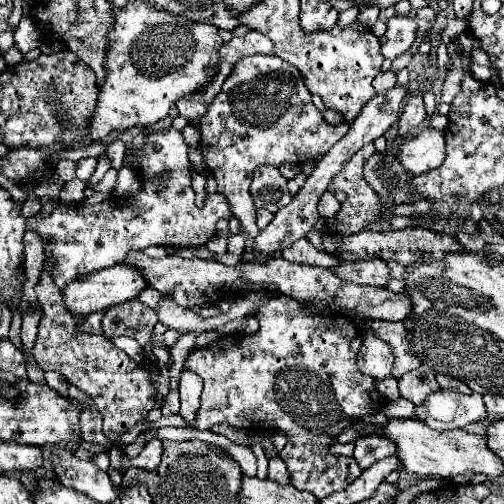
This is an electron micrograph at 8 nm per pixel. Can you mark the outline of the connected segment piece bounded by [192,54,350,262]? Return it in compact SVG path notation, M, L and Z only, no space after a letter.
M252 54L248 58L240 58L240 62L236 62L228 80L224 82L222 92L208 104L206 114L200 116L200 120L198 118L192 120L192 126L196 126L200 130L200 136L202 136L200 150L202 150L202 156L206 160L210 172L214 174L216 182L218 182L218 192L228 198L230 210L232 210L234 218L238 218L238 222L240 222L240 232L244 232L248 236L248 240L244 244L242 262L268 262L268 256L260 256L254 252L254 238L260 234L260 230L256 226L256 206L252 204L252 198L248 192L248 182L250 182L252 170L256 170L256 166L262 166L262 164L272 164L272 166L280 168L282 164L304 164L308 160L318 160L350 128L348 124L346 124L346 128L330 126L322 118L318 108L312 104L310 92L306 90L302 78L300 78L300 72L290 62L284 62L282 58L266 56L266 54Z

